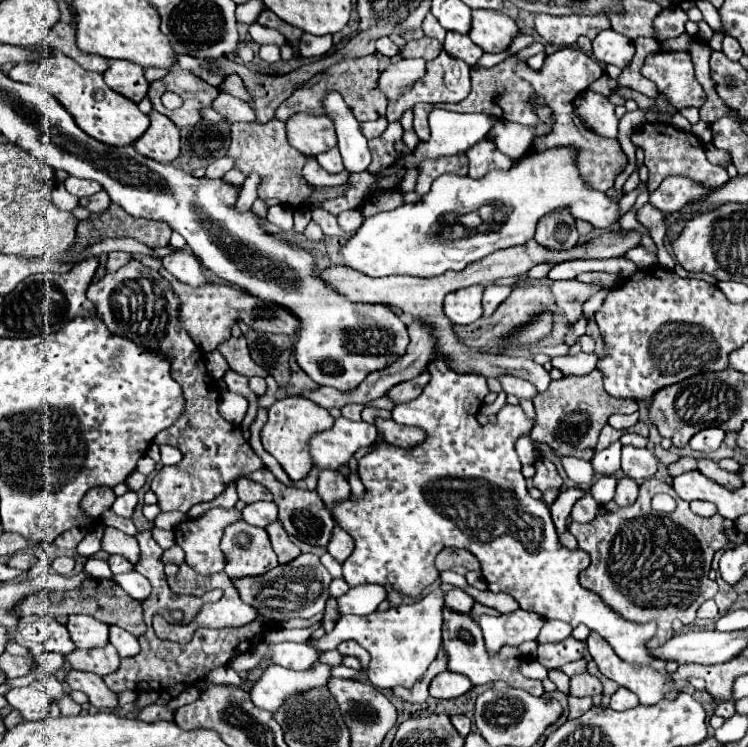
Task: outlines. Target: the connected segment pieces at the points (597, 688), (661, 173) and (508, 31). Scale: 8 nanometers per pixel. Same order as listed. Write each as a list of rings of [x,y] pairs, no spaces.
[[[581,673],[571,677],[571,689],[569,695],[573,697],[593,697],[593,695],[601,695],[601,683],[597,677],[589,675],[589,673]]]
[[[657,123],[657,125],[641,125],[639,129],[633,131],[631,135],[633,143],[643,147],[643,153],[645,153],[645,165],[649,169],[649,191],[657,189],[659,183],[669,177],[669,175],[681,175],[681,177],[689,177],[705,187],[717,187],[717,185],[723,185],[729,175],[727,175],[727,169],[721,167],[721,165],[713,165],[707,161],[705,157],[705,145],[693,135],[693,133],[685,133],[685,131],[679,131],[675,129],[673,125],[669,123]]]
[[[493,9],[471,11],[469,37],[487,53],[501,53],[511,45],[511,39],[515,35],[517,35],[517,25],[503,11],[493,11]]]

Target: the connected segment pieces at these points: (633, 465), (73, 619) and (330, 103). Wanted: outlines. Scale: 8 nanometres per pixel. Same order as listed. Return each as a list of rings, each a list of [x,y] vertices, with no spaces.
[[[622,447],[621,468],[635,481],[643,481],[655,475],[655,455],[649,449]]]
[[[71,615],[67,621],[67,629],[71,633],[71,641],[75,647],[93,649],[107,643],[109,625],[103,621],[97,621],[87,615]]]
[[[337,91],[325,93],[323,107],[325,107],[325,115],[335,125],[337,139],[339,139],[337,145],[339,145],[345,169],[349,173],[365,171],[367,165],[371,163],[371,153],[367,149],[367,139],[361,133],[359,121],[355,119],[353,111],[347,107],[341,93],[337,93]]]

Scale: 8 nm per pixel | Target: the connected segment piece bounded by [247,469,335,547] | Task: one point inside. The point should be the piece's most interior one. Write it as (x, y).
(302, 512)

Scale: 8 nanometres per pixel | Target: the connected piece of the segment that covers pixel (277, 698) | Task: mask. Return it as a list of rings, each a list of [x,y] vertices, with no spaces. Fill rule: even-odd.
[[[321,663],[315,667],[315,671],[289,671],[279,665],[269,665],[263,677],[251,687],[251,701],[261,709],[277,713],[289,697],[321,687],[329,677],[329,667]]]

